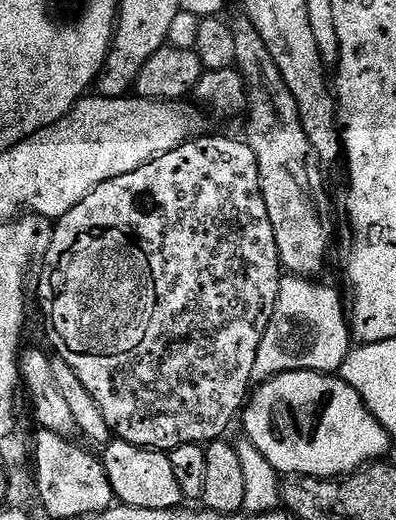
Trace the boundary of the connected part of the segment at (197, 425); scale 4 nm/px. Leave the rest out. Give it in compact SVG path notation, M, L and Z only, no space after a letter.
M223 135L207 138L196 137L165 153L165 157L149 161L149 165L141 165L141 169L133 169L133 173L125 173L125 177L113 177L113 181L97 185L97 189L93 189L81 205L69 209L69 213L54 224L55 232L45 249L44 255L47 256L43 259L43 276L39 279L39 299L43 302L43 319L47 322L47 335L51 338L50 350L64 359L69 369L77 373L81 385L89 389L112 436L135 447L149 447L152 451L169 453L181 445L206 445L226 436L223 434L227 426L234 419L236 422L252 390L253 361L257 361L257 349L273 317L279 292L281 264L273 225L269 225L269 209L265 209L265 197L261 193L257 157L242 138L226 139Z

